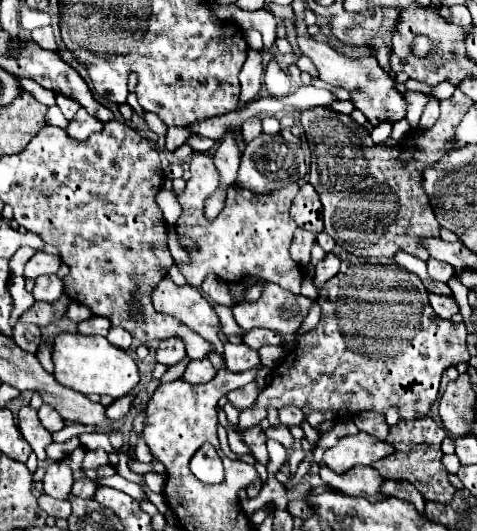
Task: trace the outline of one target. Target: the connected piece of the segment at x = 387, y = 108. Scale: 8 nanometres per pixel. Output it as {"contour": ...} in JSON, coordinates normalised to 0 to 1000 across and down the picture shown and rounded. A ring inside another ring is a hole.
{"contour":[[[637,40],[621,49],[621,75],[625,75],[625,90],[633,94],[637,105],[646,105],[658,124],[671,136],[671,147],[688,158],[713,158],[730,169],[746,169],[746,177],[738,177],[742,200],[751,207],[759,207],[767,215],[767,222],[788,237],[801,226],[818,226],[818,230],[834,230],[851,218],[851,200],[847,200],[847,185],[843,177],[822,162],[822,147],[813,143],[813,136],[805,136],[784,105],[767,105],[767,109],[730,109],[721,102],[709,102],[696,87],[679,83],[679,79],[662,79],[650,64]]]}

